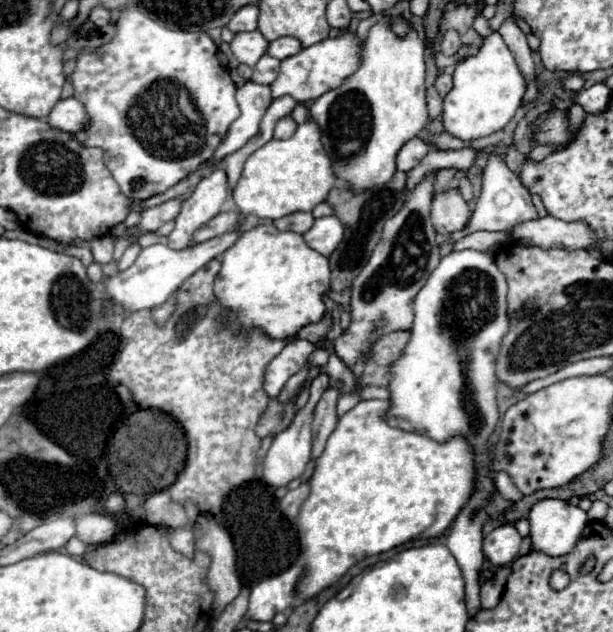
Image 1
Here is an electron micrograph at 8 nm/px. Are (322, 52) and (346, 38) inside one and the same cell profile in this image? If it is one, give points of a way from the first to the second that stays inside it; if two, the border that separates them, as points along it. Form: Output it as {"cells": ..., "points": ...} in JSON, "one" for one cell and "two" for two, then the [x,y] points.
{"cells":"one","points":[[337,51]]}

